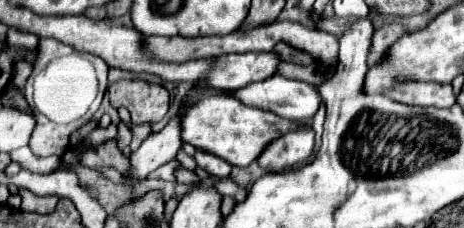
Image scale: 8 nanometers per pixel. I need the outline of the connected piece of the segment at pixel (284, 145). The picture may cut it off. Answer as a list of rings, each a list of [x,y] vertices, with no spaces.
[[[302,127],[270,141],[262,151],[262,155],[258,157],[258,163],[266,171],[284,171],[284,167],[310,157],[312,149],[314,149],[314,131],[310,127]]]

